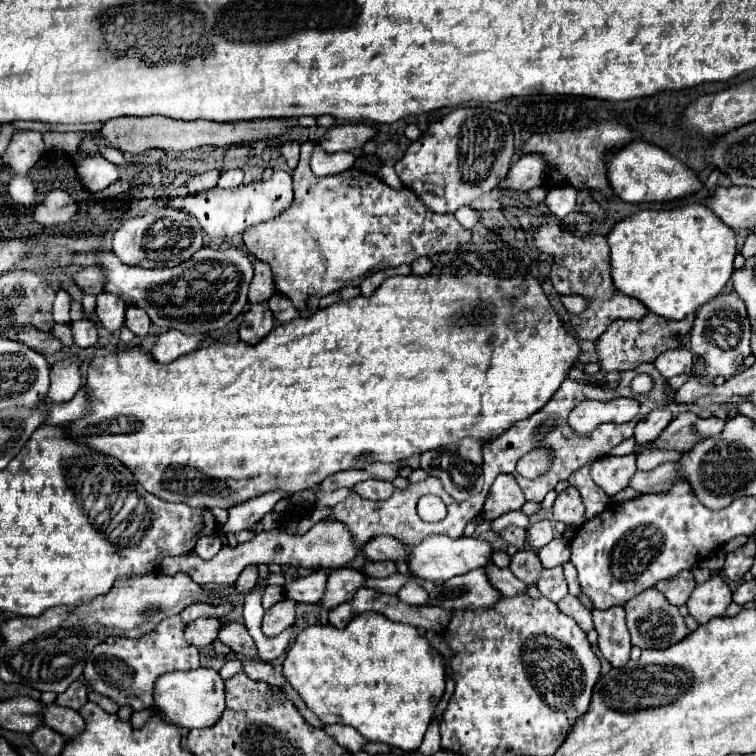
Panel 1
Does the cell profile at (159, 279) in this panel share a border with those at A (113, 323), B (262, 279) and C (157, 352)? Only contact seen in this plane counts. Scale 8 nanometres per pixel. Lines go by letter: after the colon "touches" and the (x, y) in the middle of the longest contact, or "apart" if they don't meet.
A: touches (117, 296)
B: touches (250, 282)
C: touches (185, 333)

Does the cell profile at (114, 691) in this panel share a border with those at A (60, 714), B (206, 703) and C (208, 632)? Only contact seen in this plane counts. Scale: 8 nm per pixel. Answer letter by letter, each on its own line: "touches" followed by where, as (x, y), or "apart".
A: apart
B: touches (168, 672)
C: touches (188, 640)

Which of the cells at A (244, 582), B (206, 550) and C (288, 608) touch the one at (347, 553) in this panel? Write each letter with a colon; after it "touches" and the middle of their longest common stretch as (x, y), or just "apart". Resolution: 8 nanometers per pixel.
A: touches (242, 570)
B: touches (204, 558)
C: apart

